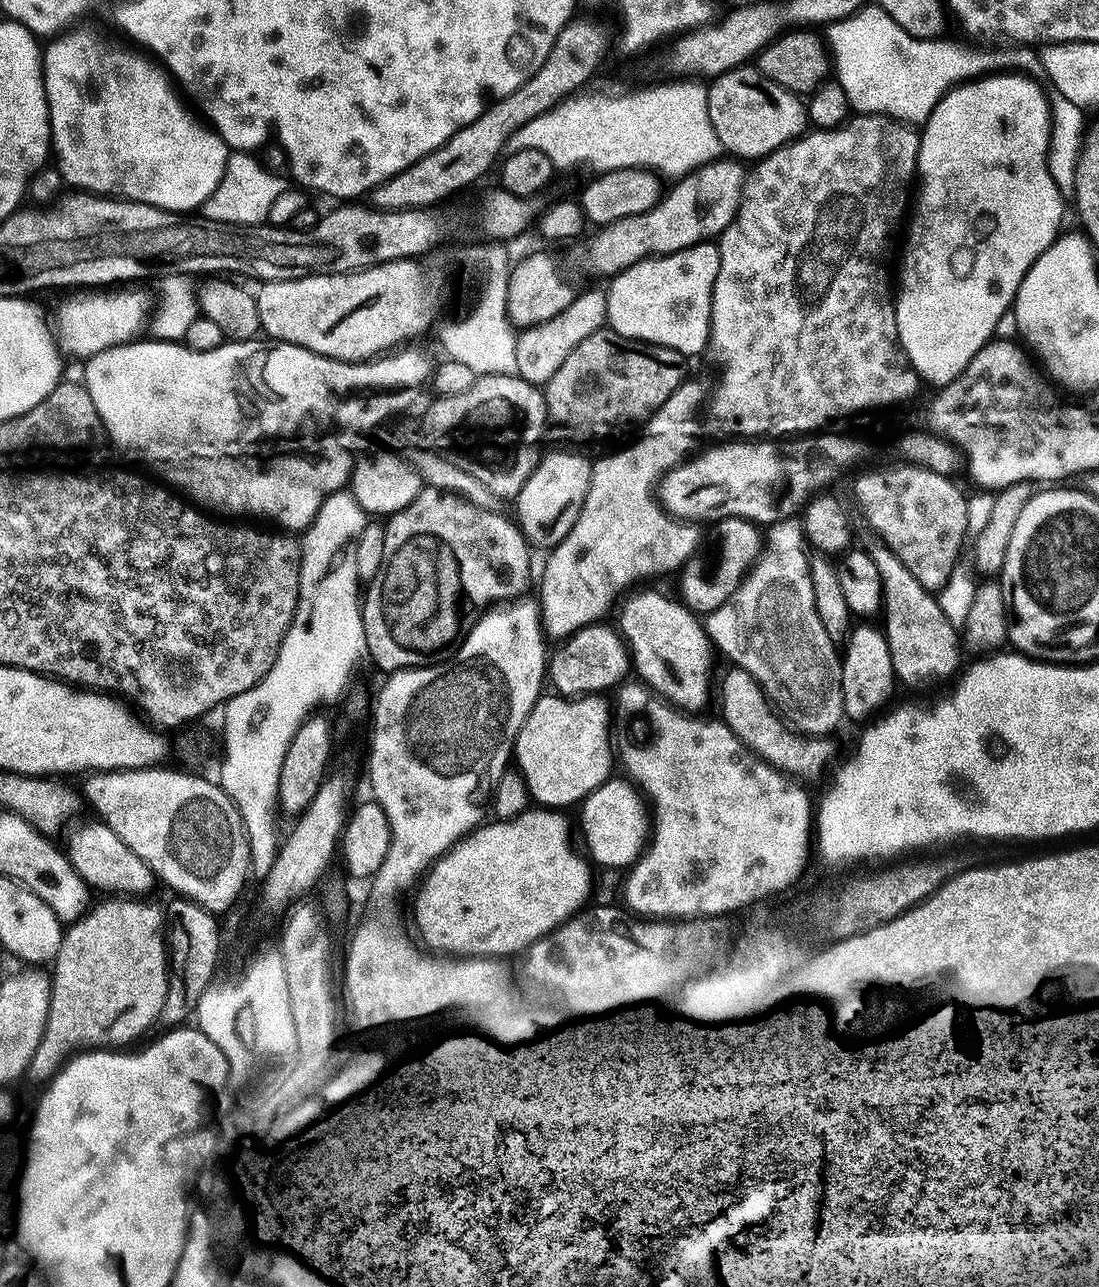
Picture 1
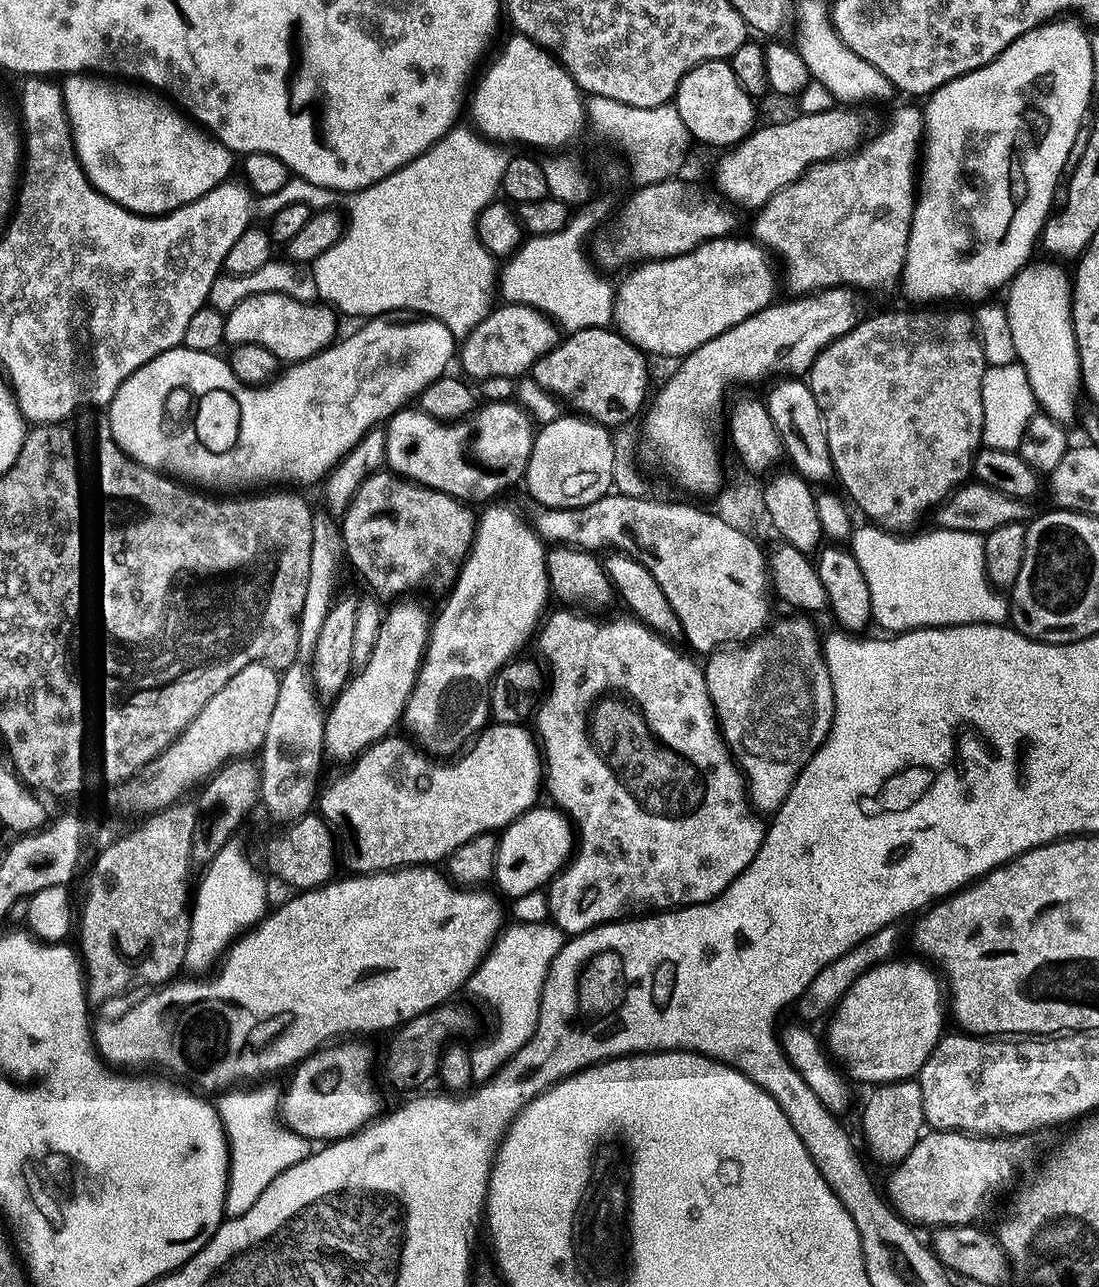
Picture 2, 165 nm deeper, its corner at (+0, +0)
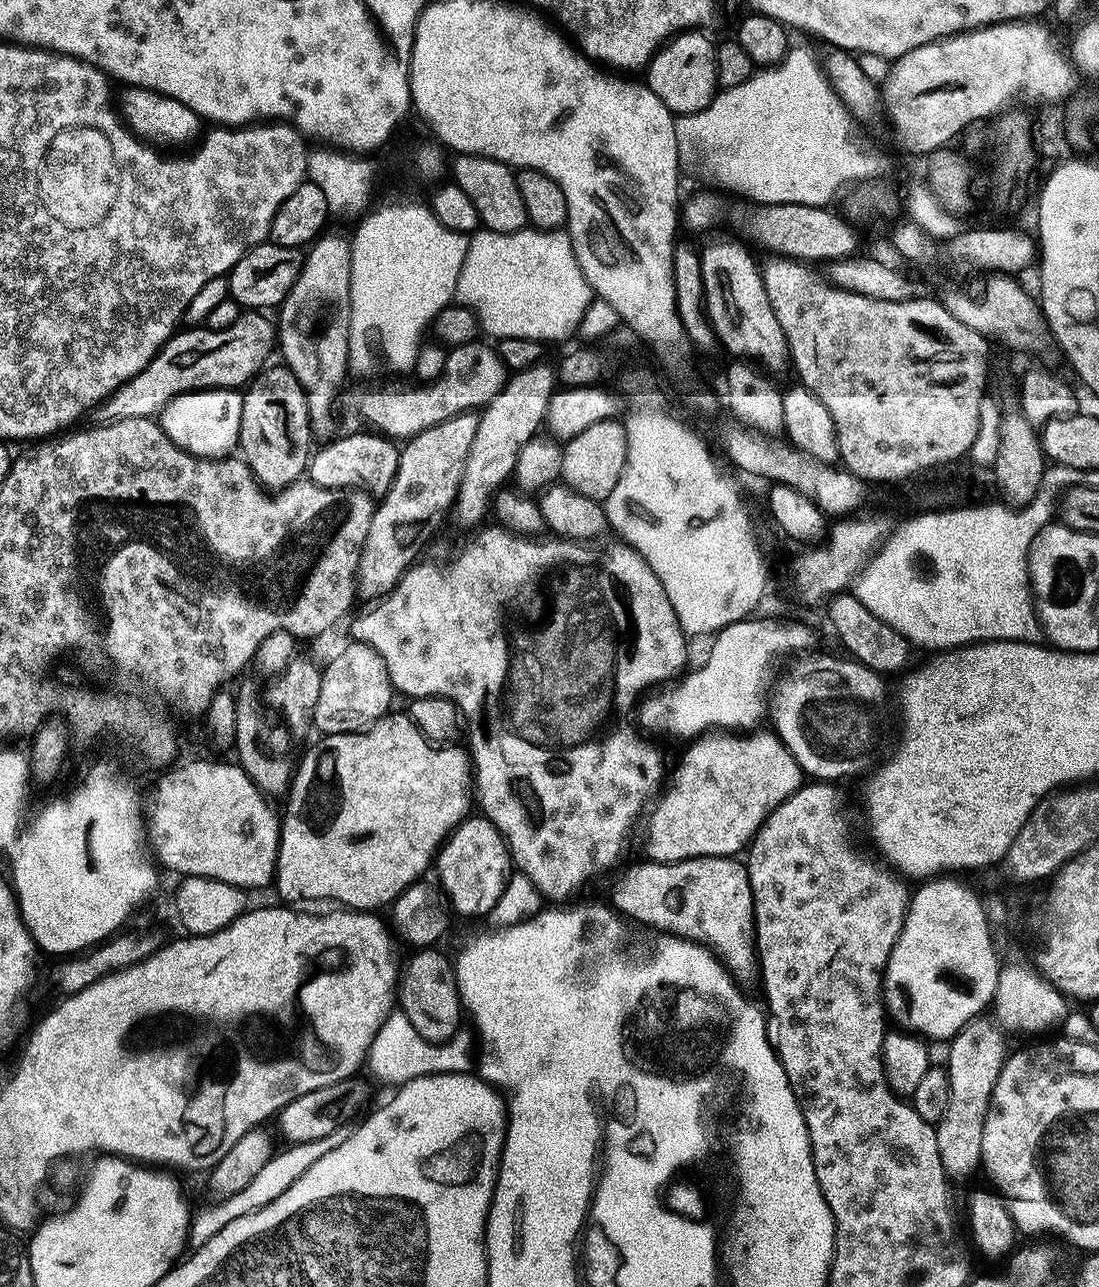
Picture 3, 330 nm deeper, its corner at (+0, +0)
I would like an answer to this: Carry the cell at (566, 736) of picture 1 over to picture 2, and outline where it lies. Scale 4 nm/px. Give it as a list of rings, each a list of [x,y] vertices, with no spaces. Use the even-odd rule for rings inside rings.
[[[493,723],[476,737],[463,755],[451,762],[437,762],[411,739],[403,740],[400,734],[393,734],[365,750],[349,767],[352,769],[342,773],[318,797],[319,815],[333,829],[339,830],[344,820],[348,823],[348,864],[353,868],[351,871],[375,874],[409,866],[436,866],[439,860],[447,861],[472,839],[499,833],[531,812],[541,803],[540,792],[542,796],[546,784],[546,761],[537,737],[526,729],[524,724]]]

